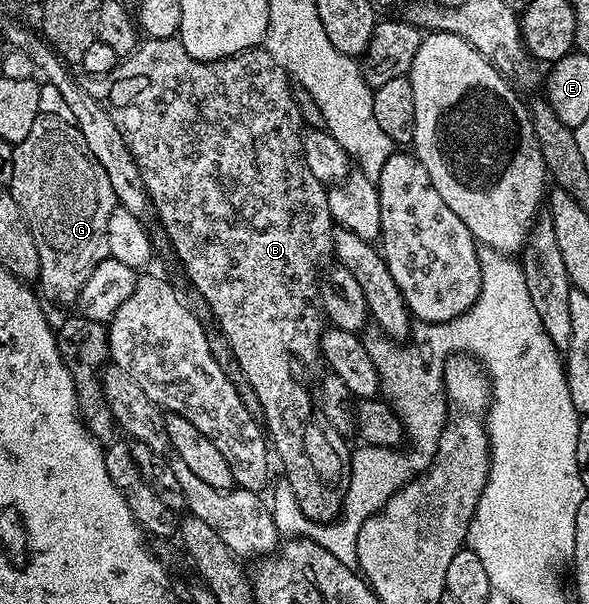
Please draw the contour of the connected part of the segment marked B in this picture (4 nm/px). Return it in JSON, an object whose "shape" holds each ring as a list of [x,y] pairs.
{"shape":[[[150,38],[144,39],[136,48],[132,56],[126,57],[116,68],[109,74],[104,76],[92,76],[86,81],[89,94],[93,94],[93,98],[97,98],[97,102],[104,110],[109,114],[109,118],[113,118],[113,122],[117,126],[117,130],[121,130],[121,134],[125,138],[125,142],[129,146],[129,150],[133,154],[133,158],[137,162],[137,166],[141,170],[141,178],[145,182],[145,190],[149,194],[151,199],[151,207],[154,215],[159,215],[159,220],[163,223],[163,228],[167,231],[167,236],[171,239],[171,244],[175,247],[175,256],[183,263],[183,268],[187,271],[187,276],[191,279],[191,284],[197,291],[203,295],[205,303],[211,307],[211,312],[215,315],[215,320],[219,323],[219,328],[223,331],[222,339],[225,341],[228,348],[231,350],[231,359],[234,367],[240,368],[243,371],[243,376],[247,379],[246,387],[249,391],[255,395],[257,402],[259,403],[259,412],[261,413],[262,423],[265,425],[266,435],[269,437],[270,447],[279,455],[279,464],[283,467],[283,472],[287,475],[287,484],[291,487],[291,492],[295,495],[295,500],[299,503],[299,508],[308,517],[306,518],[311,522],[331,522],[336,519],[343,511],[343,496],[347,492],[347,477],[349,475],[349,469],[351,466],[351,452],[349,447],[347,448],[347,440],[341,433],[337,433],[332,430],[328,430],[325,427],[323,420],[318,412],[315,411],[315,402],[313,399],[313,381],[316,379],[319,364],[321,368],[321,353],[319,351],[319,337],[323,335],[325,331],[325,320],[321,315],[320,305],[317,303],[317,297],[319,295],[319,284],[317,283],[317,277],[320,275],[321,267],[319,263],[322,262],[326,256],[330,257],[333,252],[333,221],[330,214],[329,202],[327,201],[328,189],[317,178],[313,178],[312,172],[309,170],[309,166],[305,166],[305,154],[303,153],[303,134],[305,131],[305,121],[303,114],[300,112],[300,101],[295,96],[296,89],[293,87],[292,81],[289,79],[289,74],[284,70],[277,62],[273,62],[273,58],[268,54],[266,48],[260,46],[258,48],[251,48],[248,52],[239,52],[236,56],[226,56],[224,60],[198,60],[193,58],[189,54],[189,50],[185,50],[185,46],[178,38],[172,38],[170,40],[153,40]]]}

